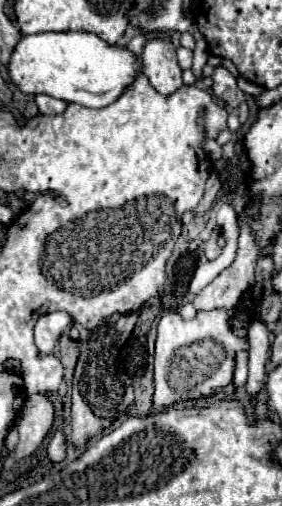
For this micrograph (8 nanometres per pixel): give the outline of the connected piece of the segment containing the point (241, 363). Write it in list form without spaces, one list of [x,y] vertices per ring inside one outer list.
[[[241,351],[241,353],[235,355],[235,375],[233,375],[235,389],[245,385],[245,381],[247,381],[247,361],[249,361],[249,353],[247,351]]]

